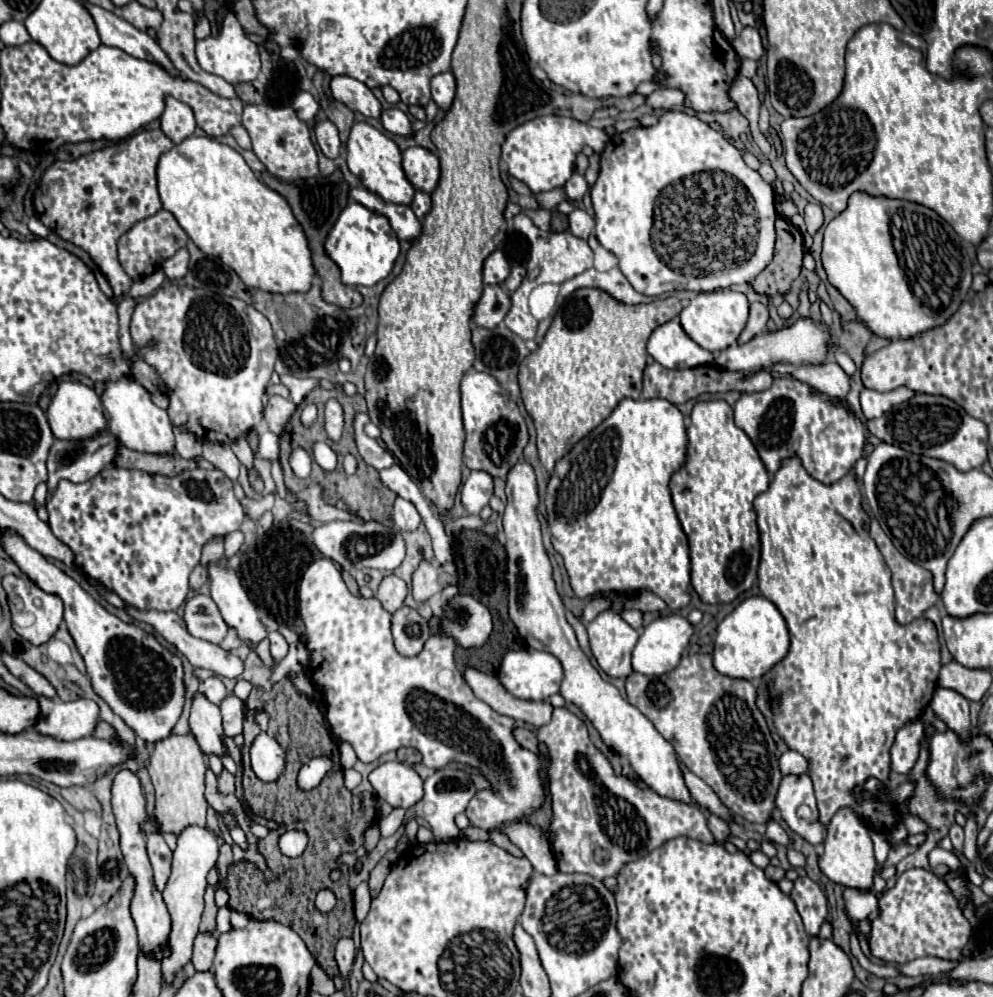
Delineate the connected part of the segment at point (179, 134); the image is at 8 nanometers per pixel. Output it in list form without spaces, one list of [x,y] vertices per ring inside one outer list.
[[[166,98],[166,110],[160,116],[160,128],[174,144],[184,142],[196,130],[192,108],[176,98]]]

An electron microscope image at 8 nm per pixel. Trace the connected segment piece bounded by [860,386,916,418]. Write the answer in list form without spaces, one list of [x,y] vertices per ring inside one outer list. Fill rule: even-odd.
[[[900,386],[892,392],[876,392],[876,390],[868,390],[864,388],[860,392],[860,404],[862,404],[862,412],[866,418],[880,418],[880,414],[888,412],[892,406],[900,404],[900,402],[906,402],[914,396],[916,392],[906,388],[906,386]]]

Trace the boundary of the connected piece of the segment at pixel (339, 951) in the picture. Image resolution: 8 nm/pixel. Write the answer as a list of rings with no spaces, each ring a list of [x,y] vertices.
[[[342,938],[342,940],[336,944],[336,962],[338,962],[338,968],[340,968],[340,976],[342,976],[344,980],[348,980],[348,976],[350,976],[350,972],[352,972],[354,954],[356,954],[356,948],[354,948],[352,938]]]

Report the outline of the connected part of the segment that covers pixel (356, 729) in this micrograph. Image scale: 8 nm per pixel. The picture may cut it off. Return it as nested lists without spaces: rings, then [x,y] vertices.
[[[318,558],[314,560],[304,571],[304,576],[302,576],[302,582],[300,582],[298,591],[299,598],[299,616],[306,626],[306,648],[310,650],[310,678],[314,680],[316,686],[324,688],[324,696],[326,696],[326,702],[328,702],[328,712],[326,712],[326,718],[332,726],[332,732],[338,740],[344,740],[344,742],[350,742],[358,754],[358,758],[362,762],[374,762],[378,760],[382,754],[386,752],[392,752],[392,750],[398,750],[402,746],[412,746],[416,748],[420,754],[422,754],[422,762],[428,766],[428,768],[442,768],[450,762],[462,762],[466,766],[472,766],[472,768],[478,768],[484,778],[490,782],[492,790],[478,790],[478,794],[474,794],[474,798],[470,800],[468,808],[466,808],[466,816],[470,820],[472,826],[478,826],[478,828],[484,828],[484,830],[498,830],[504,822],[524,822],[532,812],[538,812],[542,802],[544,802],[544,782],[540,778],[540,770],[542,770],[542,762],[540,758],[522,748],[516,738],[514,738],[514,720],[508,718],[508,716],[502,716],[498,712],[494,712],[486,702],[478,700],[472,692],[472,688],[464,682],[462,684],[462,676],[460,676],[460,670],[456,668],[456,662],[454,662],[454,640],[448,638],[448,636],[430,636],[428,638],[428,646],[422,648],[422,652],[414,658],[406,658],[402,654],[396,652],[394,644],[392,644],[392,634],[390,634],[390,612],[386,612],[380,602],[376,602],[376,598],[356,598],[354,594],[348,592],[344,580],[342,580],[342,574],[340,574],[339,568],[336,564],[326,558]]]

